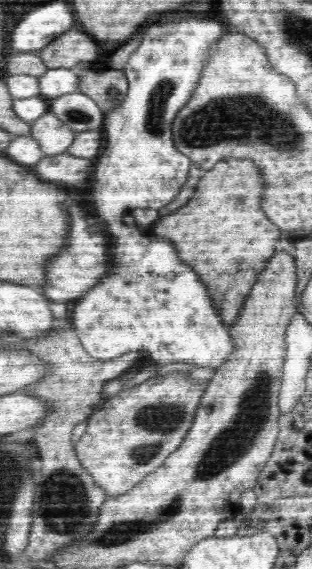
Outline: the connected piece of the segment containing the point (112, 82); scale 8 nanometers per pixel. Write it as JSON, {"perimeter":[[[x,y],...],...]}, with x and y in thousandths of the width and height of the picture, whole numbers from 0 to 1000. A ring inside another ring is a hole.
{"perimeter":[[[330,120],[311,127],[269,125],[253,130],[247,160],[304,176],[330,195],[356,195],[407,167],[407,137],[397,125],[381,121]]]}

